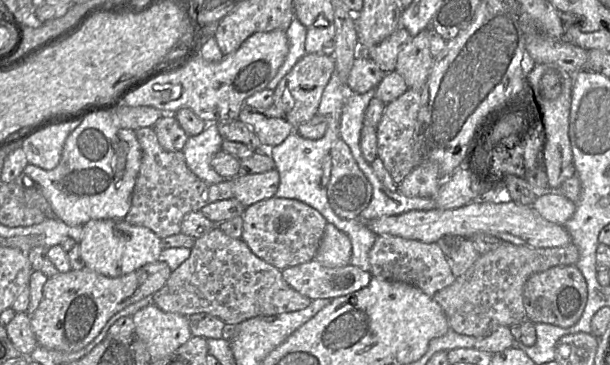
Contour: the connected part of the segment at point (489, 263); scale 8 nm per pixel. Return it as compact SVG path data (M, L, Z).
M503 242L496 249L480 255L463 275L458 277L448 287L438 291L433 298L445 313L450 329L458 334L477 338L491 327L510 327L528 320L523 305L523 290L528 278L535 273L545 271L554 266L575 265L578 258L578 248L572 243L563 247L534 248Z

